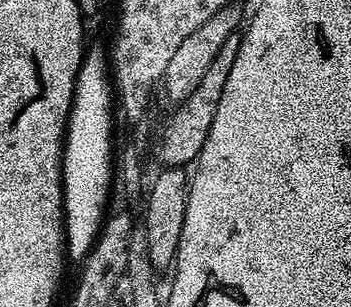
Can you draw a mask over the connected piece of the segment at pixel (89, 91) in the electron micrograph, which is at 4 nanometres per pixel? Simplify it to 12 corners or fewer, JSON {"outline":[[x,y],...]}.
{"outline":[[107,53],[81,59],[63,138],[65,248],[84,262],[111,197]]}

